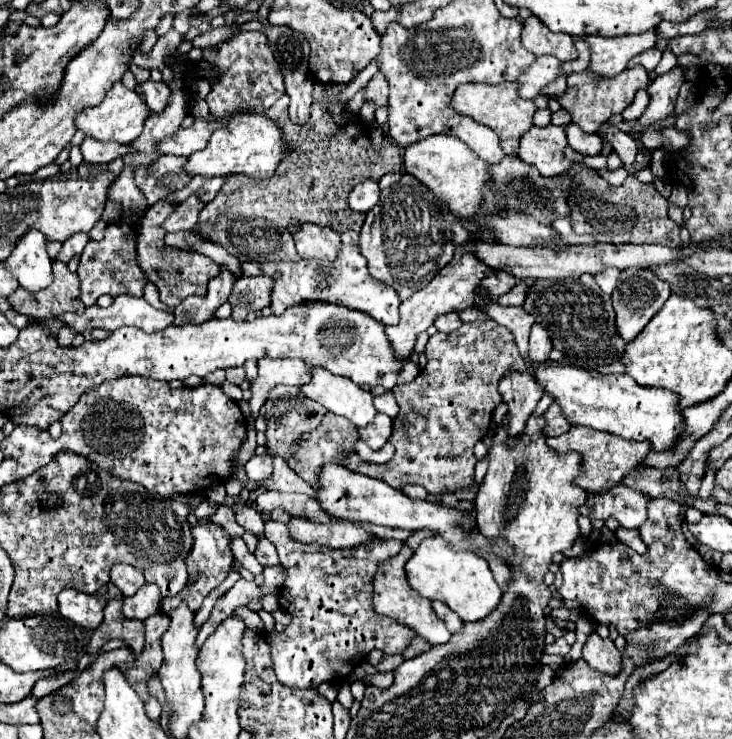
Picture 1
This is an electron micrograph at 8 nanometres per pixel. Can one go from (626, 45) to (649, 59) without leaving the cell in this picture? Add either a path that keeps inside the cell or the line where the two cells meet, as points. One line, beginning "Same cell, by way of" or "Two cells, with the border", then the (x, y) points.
Two cells, with the border (626, 69), (628, 66), (628, 62), (630, 62), (632, 58), (639, 54), (642, 54), (643, 52), (655, 46)

